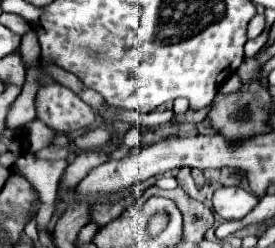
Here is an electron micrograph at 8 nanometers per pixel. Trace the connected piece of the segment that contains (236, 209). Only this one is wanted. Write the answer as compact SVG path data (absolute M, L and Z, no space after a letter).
M218 187L212 197L214 211L224 219L242 219L250 213L250 193L242 187Z

